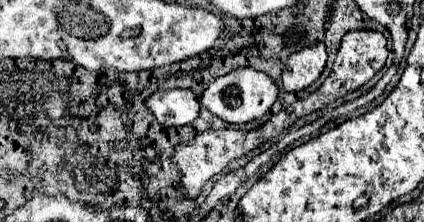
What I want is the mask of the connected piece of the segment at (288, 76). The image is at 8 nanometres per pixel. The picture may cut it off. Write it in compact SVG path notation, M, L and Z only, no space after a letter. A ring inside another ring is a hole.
M322 42L294 52L282 70L284 90L300 92L308 88L312 82L318 80L324 66L326 66L326 46Z

